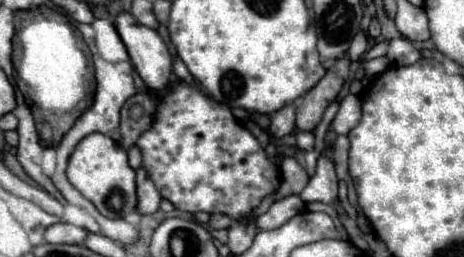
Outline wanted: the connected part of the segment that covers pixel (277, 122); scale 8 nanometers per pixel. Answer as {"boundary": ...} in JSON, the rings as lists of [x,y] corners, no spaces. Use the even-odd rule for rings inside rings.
{"boundary":[[[288,104],[288,106],[282,106],[280,110],[276,110],[272,114],[272,122],[270,122],[270,132],[274,136],[274,140],[280,140],[282,136],[294,132],[296,124],[294,124],[294,104]]]}

